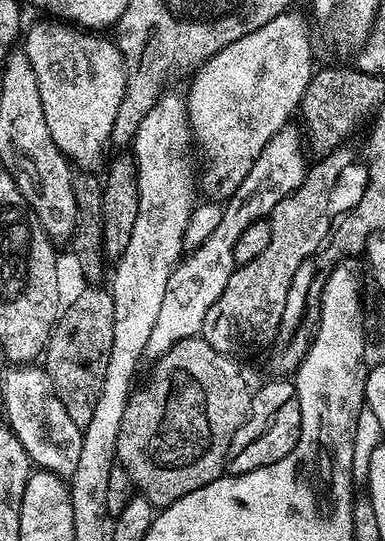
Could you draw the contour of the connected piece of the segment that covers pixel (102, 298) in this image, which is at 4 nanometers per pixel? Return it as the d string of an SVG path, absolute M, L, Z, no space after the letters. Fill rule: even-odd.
M85 286L85 289L64 305L57 325L49 336L43 353L43 367L53 384L63 410L82 430L91 422L99 390L103 390L103 374L107 374L107 358L111 358L111 342L115 338L115 302L105 286Z

